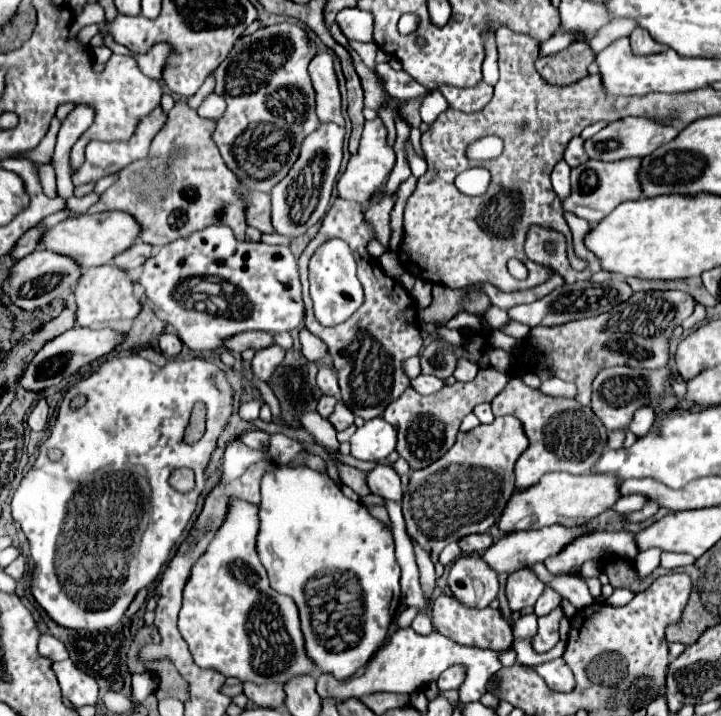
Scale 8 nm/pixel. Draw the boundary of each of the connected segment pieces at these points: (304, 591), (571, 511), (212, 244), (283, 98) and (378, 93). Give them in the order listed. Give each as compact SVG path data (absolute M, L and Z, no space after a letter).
M277 466L261 478L257 554L275 592L295 600L305 636L305 652L315 664L315 674L349 678L367 664L385 640L395 608L401 604L401 568L395 558L391 532L369 510L351 498L323 472L309 466Z
M549 472L545 474L535 486L529 486L525 490L513 492L509 498L509 504L503 508L499 516L499 530L505 534L517 532L517 530L537 530L553 524L561 526L583 526L597 514L609 510L617 498L617 478L611 474L583 474L583 476L573 476L565 472Z
M209 226L155 250L153 256L143 264L139 284L153 302L155 314L177 330L177 336L187 348L197 352L221 348L225 338L247 330L265 330L271 334L291 332L305 318L297 260L293 252L287 246L237 242L227 226Z
M283 22L263 26L249 36L241 36L227 58L213 70L215 94L227 102L227 108L213 130L213 142L217 144L227 168L237 174L239 182L247 190L271 192L271 188L285 178L289 168L299 158L303 138L319 126L317 114L313 110L315 94L307 74L307 66L315 54L317 44L307 36L307 32L295 24Z
M353 52L351 56L353 56L353 64L355 64L355 70L357 70L359 78L361 78L361 86L363 86L363 92L365 92L365 106L377 110L377 108L379 108L385 100L389 100L391 96L381 88L381 84L379 84L379 80L375 78L375 74L361 62L359 54Z

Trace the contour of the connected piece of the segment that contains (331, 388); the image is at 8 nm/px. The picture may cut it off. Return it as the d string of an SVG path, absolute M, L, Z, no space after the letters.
M321 362L321 364L319 364L317 384L319 384L319 388L323 390L323 394L339 396L339 386L337 386L337 376L335 376L333 364L327 364L327 362Z

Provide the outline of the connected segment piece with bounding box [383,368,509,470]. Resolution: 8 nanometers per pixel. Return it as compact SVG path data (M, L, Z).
M493 368L479 370L477 378L471 382L455 382L445 386L441 394L421 396L413 388L407 388L393 404L387 406L383 418L397 428L397 452L411 464L411 470L425 468L433 460L441 458L455 442L461 420L481 402L491 402L495 394L499 394L509 382L509 374L501 374Z

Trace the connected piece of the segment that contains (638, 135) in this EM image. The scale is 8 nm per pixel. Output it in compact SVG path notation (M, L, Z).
M627 116L609 124L589 140L585 140L585 154L591 160L605 160L605 162L623 158L643 158L649 156L653 150L657 150L661 144L671 142L671 138L675 138L677 134L679 134L677 126L661 126L645 116Z

